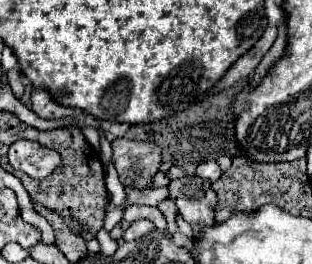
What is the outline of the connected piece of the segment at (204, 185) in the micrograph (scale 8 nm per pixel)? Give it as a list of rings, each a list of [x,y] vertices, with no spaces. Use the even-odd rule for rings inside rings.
[[[183,176],[171,180],[169,192],[171,200],[179,208],[181,218],[193,228],[201,230],[215,224],[213,212],[217,204],[217,194],[213,192],[209,180],[203,180],[199,176]]]

